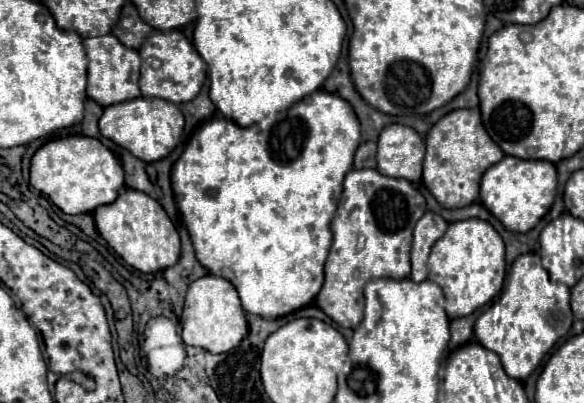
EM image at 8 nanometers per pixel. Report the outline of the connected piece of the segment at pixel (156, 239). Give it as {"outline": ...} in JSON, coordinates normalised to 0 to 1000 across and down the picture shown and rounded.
{"outline":[[[211,469],[190,509],[166,514],[159,524],[159,543],[170,583],[193,613],[193,623],[241,677],[283,672],[286,663],[296,663],[307,643],[310,603],[303,568],[296,563],[283,519],[241,474]]]}

